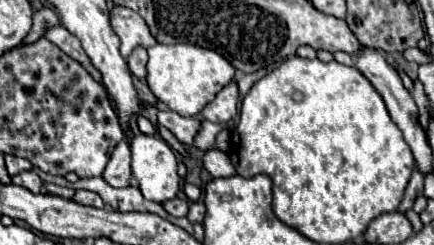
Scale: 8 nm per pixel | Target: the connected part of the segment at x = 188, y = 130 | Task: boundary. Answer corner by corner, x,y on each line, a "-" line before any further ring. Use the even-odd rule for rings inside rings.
158,111
158,123
170,129
172,135
186,145
192,145
192,139
200,129
198,117
182,117
176,111

